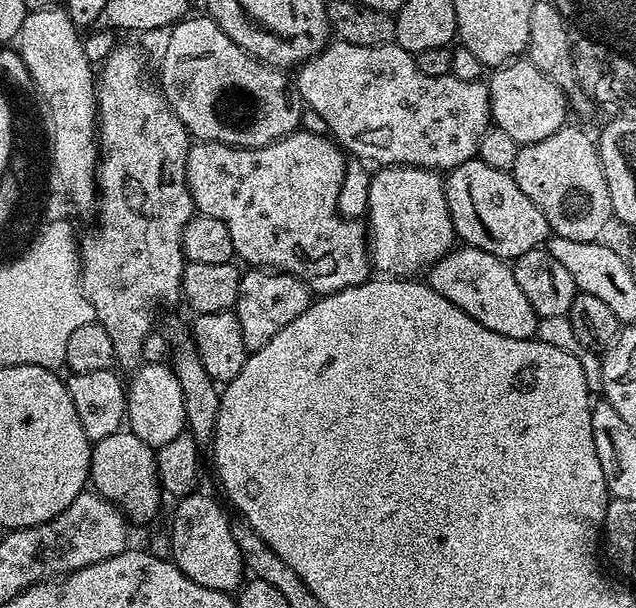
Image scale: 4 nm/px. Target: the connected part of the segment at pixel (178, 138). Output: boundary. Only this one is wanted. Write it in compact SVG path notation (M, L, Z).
M119 42L103 63L100 64L100 74L96 79L96 90L98 93L98 166L96 168L96 216L98 224L91 231L81 232L78 245L78 257L80 260L80 282L84 297L92 305L94 318L104 333L112 337L112 349L119 368L130 367L134 369L139 366L142 358L141 349L144 341L150 333L155 330L154 314L158 311L161 303L179 302L182 293L182 271L186 268L187 258L182 254L182 234L188 225L188 221L194 218L196 208L192 201L192 193L186 184L186 158L192 146L192 136L186 130L186 126L176 117L176 113L161 93L161 90L146 76L146 63L142 55L130 43Z

